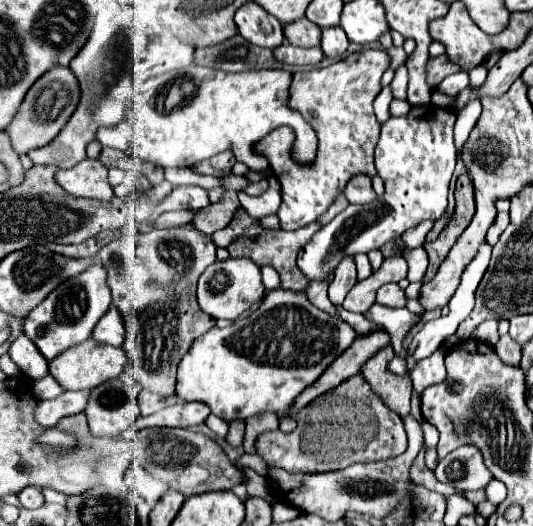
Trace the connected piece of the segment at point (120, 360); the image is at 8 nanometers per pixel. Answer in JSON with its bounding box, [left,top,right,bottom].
[50,339,126,389]

